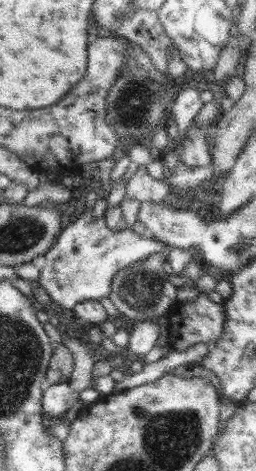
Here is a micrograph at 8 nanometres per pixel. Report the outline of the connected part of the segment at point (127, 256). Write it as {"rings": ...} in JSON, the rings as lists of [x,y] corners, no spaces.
{"rings":[[[101,198],[94,206],[74,217],[59,233],[57,242],[44,254],[45,266],[41,268],[38,282],[61,309],[72,310],[85,300],[97,300],[111,294],[113,276],[118,270],[127,269],[149,255],[169,249],[168,270],[178,284],[192,284],[185,279],[182,271],[191,262],[189,248],[170,248],[162,242],[129,231],[111,230],[106,223],[107,203]]]}

